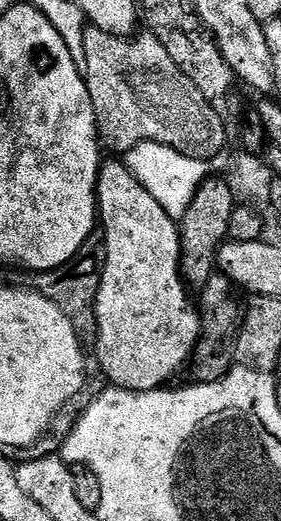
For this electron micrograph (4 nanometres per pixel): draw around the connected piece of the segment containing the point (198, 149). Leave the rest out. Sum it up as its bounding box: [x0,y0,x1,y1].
[84,29,226,161]

